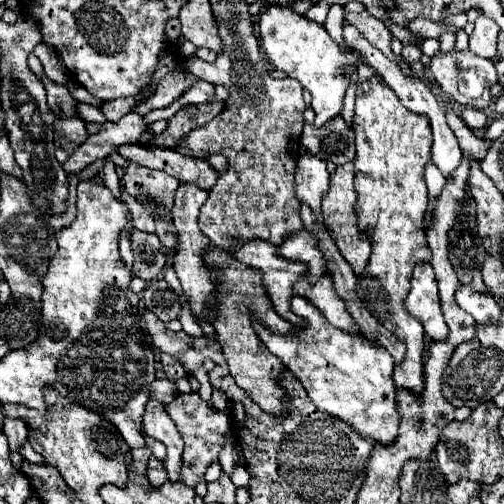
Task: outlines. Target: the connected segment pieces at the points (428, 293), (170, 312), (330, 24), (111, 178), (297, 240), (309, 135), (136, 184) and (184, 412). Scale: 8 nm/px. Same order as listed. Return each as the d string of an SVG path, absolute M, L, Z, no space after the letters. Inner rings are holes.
M417 264L411 276L411 290L405 298L407 312L417 318L431 340L443 340L449 328L443 320L437 294L437 278L431 264Z
M163 278L149 282L149 286L143 290L143 304L163 322L177 320L181 312L179 294Z
M335 4L331 6L329 14L327 14L327 20L325 20L325 30L329 32L329 36L343 48L343 50L349 50L345 40L343 40L343 26L345 26L345 16L343 16L343 6Z
M109 157L104 159L103 182L109 188L111 193L119 200L122 200L120 191L120 179L116 173L115 165Z
M295 232L285 238L285 242L277 250L281 256L289 260L303 260L309 266L309 276L311 282L315 282L319 276L327 272L325 260L317 248L317 236L309 232Z
M341 116L331 118L323 128L313 128L311 124L305 124L303 128L303 136L301 136L301 144L313 154L319 156L319 160L331 160L333 164L345 164L345 146L349 150L349 144L353 142L353 130L349 126L345 126L345 120L341 120Z
M129 164L123 174L125 190L135 198L153 198L159 204L171 208L179 180L167 176L165 172L155 172L151 168L139 168L139 164Z
M179 394L171 404L165 406L167 414L175 420L177 430L181 432L185 440L185 452L183 452L183 466L181 466L181 482L187 486L195 486L209 464L219 460L219 452L225 446L225 434L229 430L229 416L227 412L213 412L199 394Z

